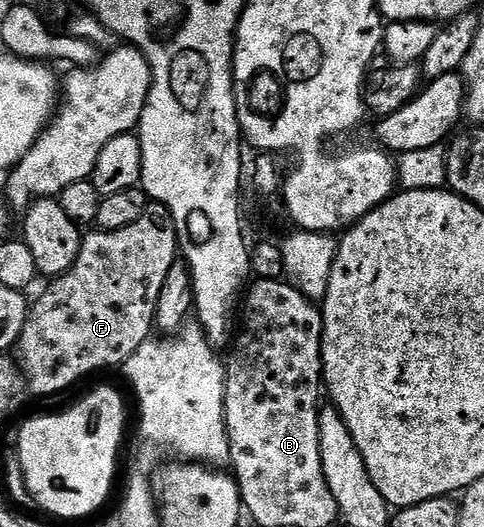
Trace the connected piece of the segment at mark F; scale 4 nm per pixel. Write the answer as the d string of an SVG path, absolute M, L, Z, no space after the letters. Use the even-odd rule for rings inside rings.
M148 204L145 215L129 227L121 227L121 231L101 229L88 232L71 270L54 278L48 284L51 286L30 306L17 346L20 357L17 368L25 382L25 389L27 385L28 391L37 396L51 397L98 369L126 366L137 347L152 336L157 298L161 295L161 287L165 287L169 267L173 267L180 253L173 215L163 205Z

